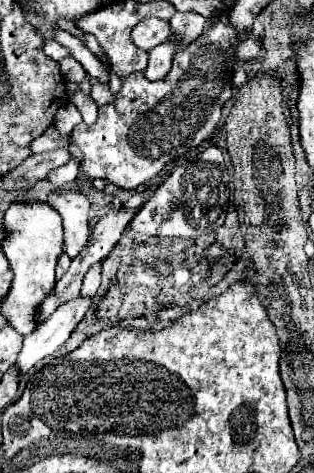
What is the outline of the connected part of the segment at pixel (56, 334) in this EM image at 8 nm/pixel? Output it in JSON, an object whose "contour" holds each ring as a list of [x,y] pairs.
{"contour":[[[79,294],[77,298],[61,304],[51,314],[49,320],[45,320],[43,324],[37,326],[37,330],[33,334],[25,336],[23,350],[17,358],[17,366],[19,366],[21,376],[25,372],[29,372],[33,368],[33,364],[37,364],[41,358],[53,354],[57,348],[61,348],[67,342],[71,332],[85,318],[91,302],[93,300],[89,296]]]}

